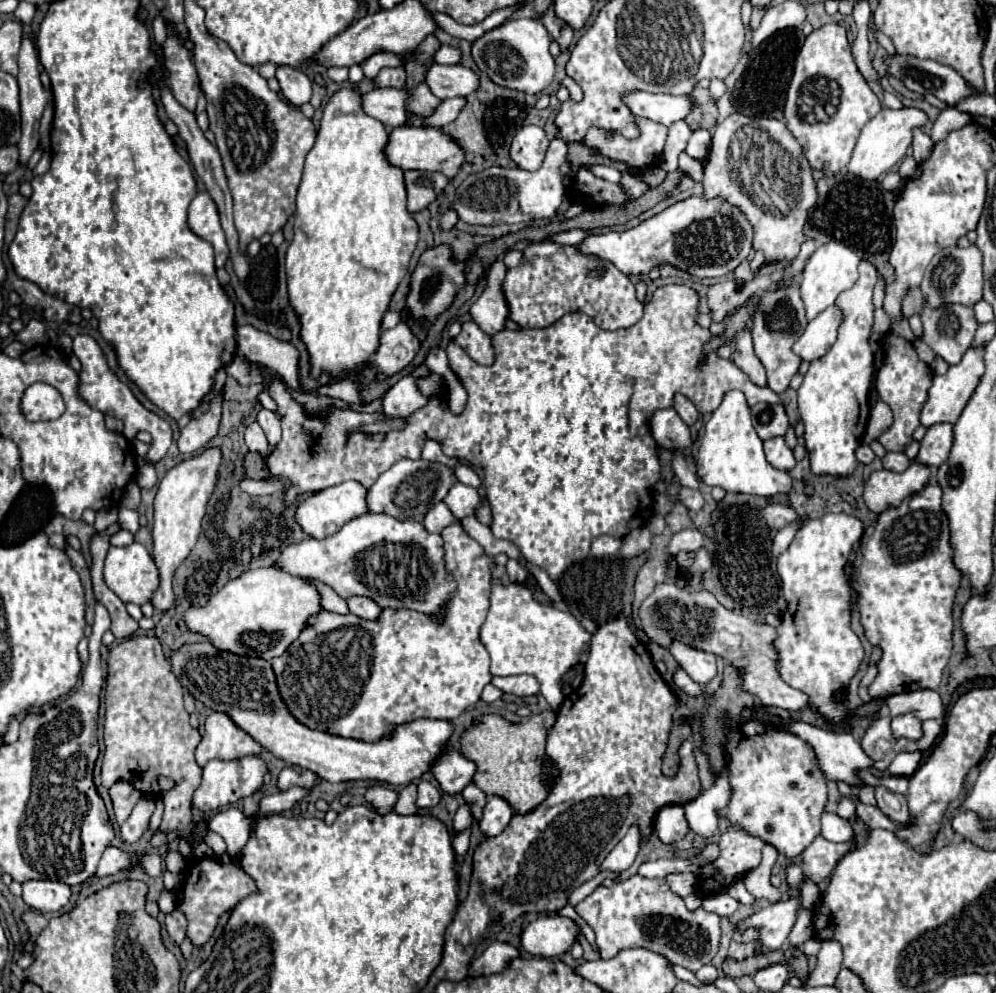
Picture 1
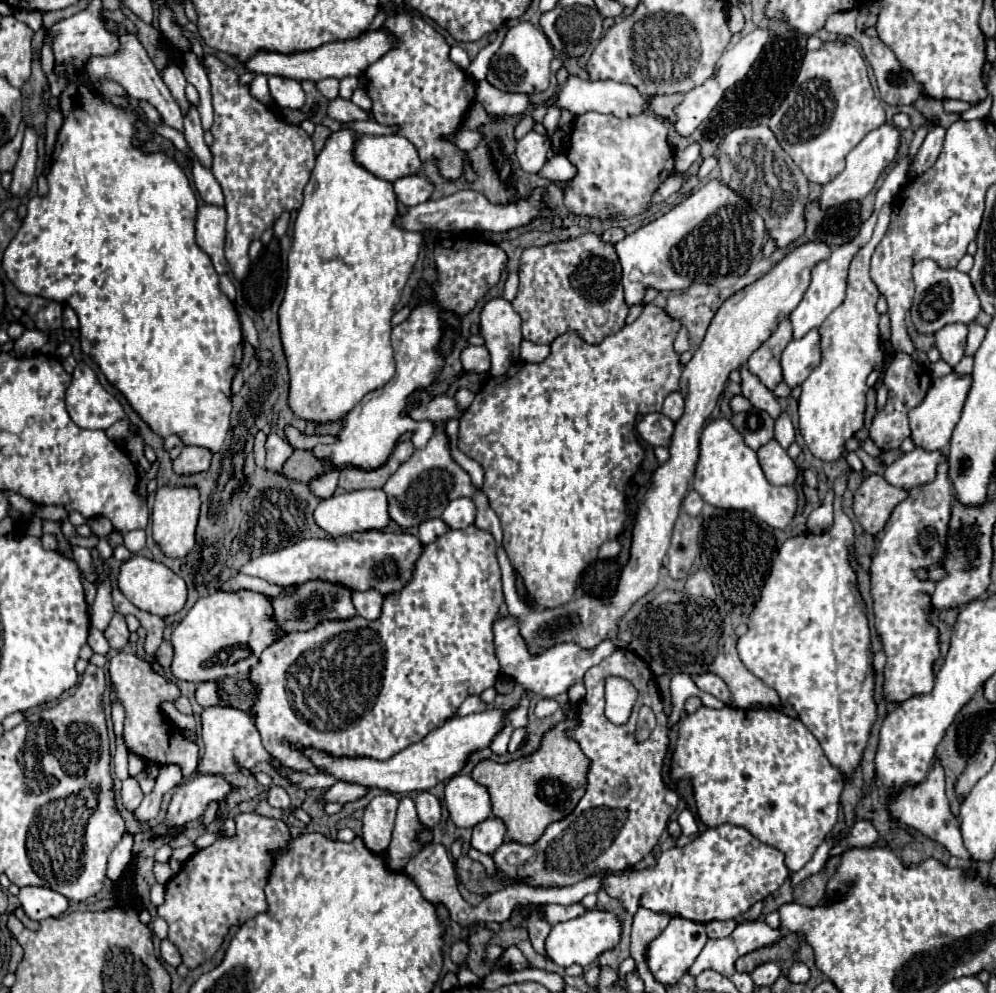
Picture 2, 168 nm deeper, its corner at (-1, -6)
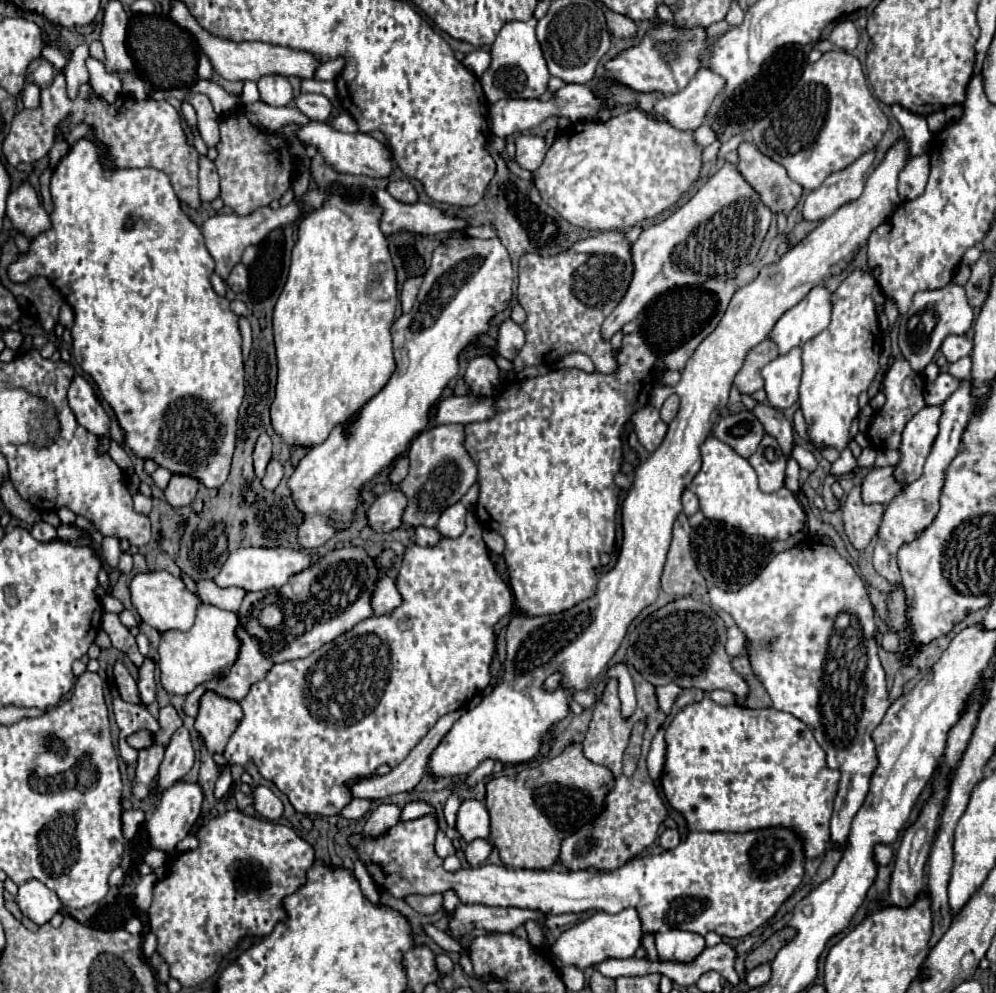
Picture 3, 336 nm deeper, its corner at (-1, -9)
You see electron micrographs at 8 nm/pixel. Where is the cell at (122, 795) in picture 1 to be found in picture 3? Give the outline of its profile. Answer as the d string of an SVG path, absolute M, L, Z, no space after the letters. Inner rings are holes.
M152 744L150 748L144 748L138 752L138 768L136 768L136 782L132 788L132 794L136 800L146 798L148 794L148 784L156 776L160 764L164 758L164 748Z

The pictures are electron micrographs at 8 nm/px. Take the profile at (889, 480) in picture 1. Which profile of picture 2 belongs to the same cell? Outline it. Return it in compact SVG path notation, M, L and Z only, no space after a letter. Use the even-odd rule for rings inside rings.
M868 475L854 493L854 513L864 531L876 535L890 519L894 507L906 497L906 489L894 489L894 485L886 485L882 475Z

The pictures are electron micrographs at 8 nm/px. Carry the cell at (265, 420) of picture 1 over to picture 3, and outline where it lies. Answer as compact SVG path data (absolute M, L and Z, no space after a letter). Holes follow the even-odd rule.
M272 460L272 462L268 464L268 468L266 468L266 476L262 478L262 486L264 486L266 490L274 490L274 488L280 484L282 476L284 476L282 464L276 462L276 460Z

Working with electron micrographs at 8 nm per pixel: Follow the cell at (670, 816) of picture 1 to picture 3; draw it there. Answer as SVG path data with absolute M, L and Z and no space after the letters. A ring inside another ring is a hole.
M668 828L668 830L664 830L664 832L660 834L660 846L662 846L664 850L676 848L678 842L680 842L680 836L678 836L678 830L674 830L674 828Z

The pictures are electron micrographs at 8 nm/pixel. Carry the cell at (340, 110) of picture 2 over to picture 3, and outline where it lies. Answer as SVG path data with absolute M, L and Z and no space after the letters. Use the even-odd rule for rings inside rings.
M300 94L294 98L294 106L308 118L312 120L320 120L326 122L330 112L332 112L332 104L328 98L320 96L320 94Z

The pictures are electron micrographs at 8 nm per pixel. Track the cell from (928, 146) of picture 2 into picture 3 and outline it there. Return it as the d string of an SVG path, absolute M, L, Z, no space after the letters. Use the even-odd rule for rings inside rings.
M926 154L914 156L908 162L908 166L900 172L900 178L898 178L898 194L902 202L914 200L924 192L928 172L930 172L930 160Z

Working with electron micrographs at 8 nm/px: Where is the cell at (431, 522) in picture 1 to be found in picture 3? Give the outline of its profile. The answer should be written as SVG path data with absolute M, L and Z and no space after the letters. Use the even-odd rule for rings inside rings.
M418 526L416 528L416 544L418 546L434 546L438 544L440 534L436 528L426 528L426 526Z

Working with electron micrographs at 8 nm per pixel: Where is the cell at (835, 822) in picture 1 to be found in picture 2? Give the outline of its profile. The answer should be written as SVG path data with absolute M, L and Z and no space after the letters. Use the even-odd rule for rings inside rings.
M860 819L854 823L854 827L850 829L848 835L844 835L838 845L832 847L830 855L840 855L850 847L870 847L878 841L878 831L872 823L872 819Z

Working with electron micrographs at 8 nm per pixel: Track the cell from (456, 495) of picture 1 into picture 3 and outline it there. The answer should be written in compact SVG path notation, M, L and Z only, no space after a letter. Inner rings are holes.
M462 502L452 504L450 508L446 508L446 512L442 512L436 530L444 536L444 538L458 538L466 528L466 508Z

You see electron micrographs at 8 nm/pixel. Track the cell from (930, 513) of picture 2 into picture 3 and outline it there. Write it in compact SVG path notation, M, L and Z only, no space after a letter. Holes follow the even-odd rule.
M962 380L960 386L956 388L956 392L942 404L942 416L940 416L940 432L932 444L932 450L926 458L924 464L924 472L922 476L908 484L890 504L886 504L884 508L884 516L882 516L882 524L878 530L878 544L874 548L874 568L880 576L884 576L886 580L900 584L900 572L898 572L898 564L896 564L896 552L902 544L914 540L918 536L918 532L922 532L936 516L938 508L940 508L940 490L944 484L944 472L950 464L950 460L954 460L954 456L960 452L960 438L962 432L970 420L974 412L974 396L972 396L972 384L970 380Z

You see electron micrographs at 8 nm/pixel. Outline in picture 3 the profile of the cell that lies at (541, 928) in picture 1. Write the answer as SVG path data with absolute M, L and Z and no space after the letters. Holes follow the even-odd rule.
M626 908L618 914L594 912L590 918L578 922L556 940L556 944L552 946L552 962L558 968L578 966L580 970L584 970L606 958L632 958L640 942L642 942L642 924L634 908Z

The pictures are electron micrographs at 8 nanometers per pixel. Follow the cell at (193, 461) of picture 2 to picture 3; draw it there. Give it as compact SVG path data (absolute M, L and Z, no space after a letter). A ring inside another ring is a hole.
M172 476L168 488L164 490L164 496L172 508L184 508L194 500L198 488L200 488L198 480L190 476Z

